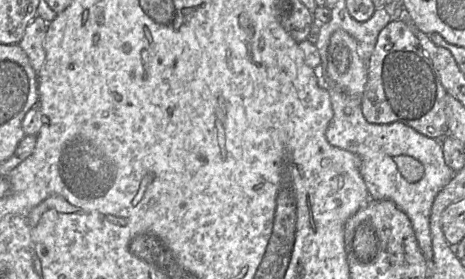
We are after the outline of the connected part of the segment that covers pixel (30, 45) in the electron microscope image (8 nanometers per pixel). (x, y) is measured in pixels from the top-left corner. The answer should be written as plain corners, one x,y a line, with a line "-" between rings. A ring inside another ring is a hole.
36,16
26,27
24,36
19,42
19,46
28,56
30,64
37,74
45,63
44,40
48,24
41,17

